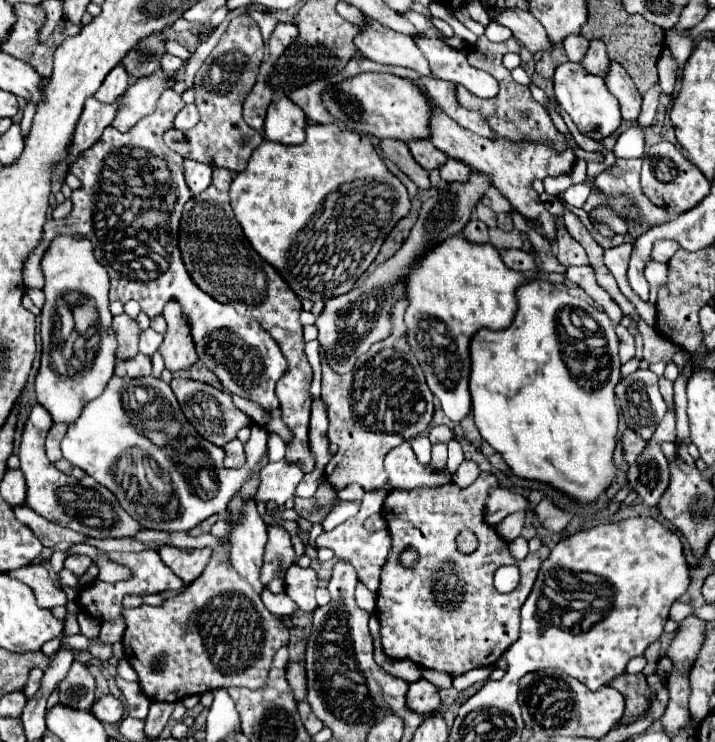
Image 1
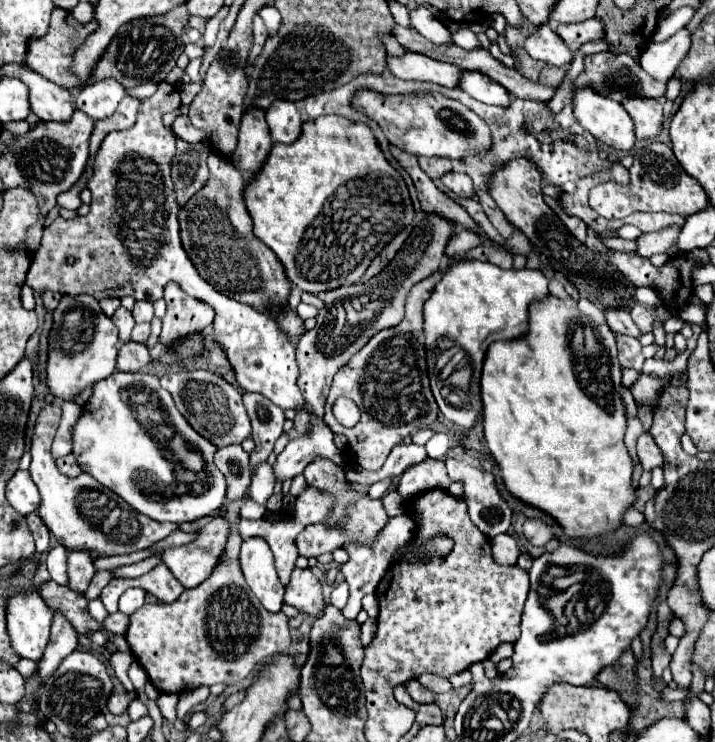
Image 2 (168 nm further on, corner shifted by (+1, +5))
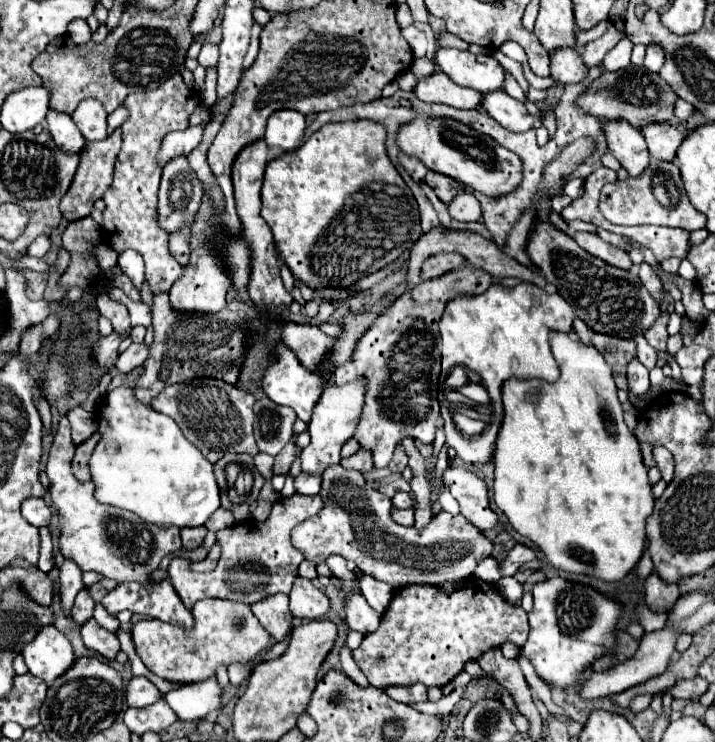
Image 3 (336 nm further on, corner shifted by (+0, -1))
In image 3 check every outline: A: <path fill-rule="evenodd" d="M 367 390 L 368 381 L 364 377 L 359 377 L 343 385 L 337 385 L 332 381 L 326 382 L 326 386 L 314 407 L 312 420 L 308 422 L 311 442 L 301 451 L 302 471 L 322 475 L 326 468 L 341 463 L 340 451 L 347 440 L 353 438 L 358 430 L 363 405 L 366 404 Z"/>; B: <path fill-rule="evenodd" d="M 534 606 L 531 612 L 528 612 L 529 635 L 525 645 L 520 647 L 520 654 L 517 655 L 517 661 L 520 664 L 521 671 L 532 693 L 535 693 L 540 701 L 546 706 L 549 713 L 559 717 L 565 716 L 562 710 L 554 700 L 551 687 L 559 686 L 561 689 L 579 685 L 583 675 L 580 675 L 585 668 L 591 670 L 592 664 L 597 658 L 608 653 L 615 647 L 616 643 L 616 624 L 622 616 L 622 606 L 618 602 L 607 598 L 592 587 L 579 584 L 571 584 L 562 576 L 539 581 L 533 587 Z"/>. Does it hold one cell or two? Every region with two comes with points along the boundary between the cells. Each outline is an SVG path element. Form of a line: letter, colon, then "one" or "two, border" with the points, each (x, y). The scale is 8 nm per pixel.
A: one
B: two, border (520, 654), (523, 654), (530, 661), (534, 671), (550, 687)

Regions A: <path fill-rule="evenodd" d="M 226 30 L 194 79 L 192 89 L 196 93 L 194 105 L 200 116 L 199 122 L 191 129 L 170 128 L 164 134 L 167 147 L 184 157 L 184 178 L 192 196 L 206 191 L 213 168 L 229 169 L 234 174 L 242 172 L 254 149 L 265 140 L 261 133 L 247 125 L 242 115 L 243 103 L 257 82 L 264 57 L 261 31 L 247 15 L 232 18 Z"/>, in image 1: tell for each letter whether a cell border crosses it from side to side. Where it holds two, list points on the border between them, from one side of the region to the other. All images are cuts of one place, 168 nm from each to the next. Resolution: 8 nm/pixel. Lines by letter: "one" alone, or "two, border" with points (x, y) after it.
A: two, border (184, 159), (190, 158), (203, 162), (212, 168)

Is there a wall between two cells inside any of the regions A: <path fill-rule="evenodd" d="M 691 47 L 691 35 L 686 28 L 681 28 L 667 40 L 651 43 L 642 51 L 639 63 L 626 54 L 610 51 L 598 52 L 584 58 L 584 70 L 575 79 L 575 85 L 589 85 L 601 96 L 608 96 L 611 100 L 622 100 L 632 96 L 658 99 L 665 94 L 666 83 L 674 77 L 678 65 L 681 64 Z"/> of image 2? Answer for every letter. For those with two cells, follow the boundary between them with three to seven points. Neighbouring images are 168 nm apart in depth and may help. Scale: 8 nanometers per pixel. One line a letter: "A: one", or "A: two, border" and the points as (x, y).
A: two, border (639, 62), (640, 67), (647, 74), (659, 82), (665, 83)

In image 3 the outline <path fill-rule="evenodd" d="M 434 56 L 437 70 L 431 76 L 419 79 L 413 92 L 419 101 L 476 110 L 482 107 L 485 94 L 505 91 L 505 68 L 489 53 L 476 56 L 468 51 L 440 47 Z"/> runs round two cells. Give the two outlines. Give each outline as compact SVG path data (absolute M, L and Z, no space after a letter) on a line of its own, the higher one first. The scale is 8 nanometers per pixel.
M440 47L434 54L437 70L443 71L455 85L483 95L505 91L505 68L489 53L472 54Z
M436 70L431 76L419 79L413 93L419 101L455 107L459 110L476 110L482 107L484 95L455 85L443 71Z

